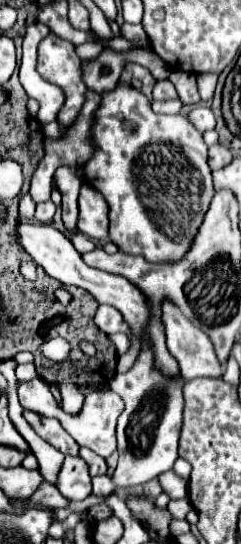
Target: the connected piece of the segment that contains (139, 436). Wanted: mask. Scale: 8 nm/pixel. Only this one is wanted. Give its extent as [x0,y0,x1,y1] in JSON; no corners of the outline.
[93,341,183,497]

